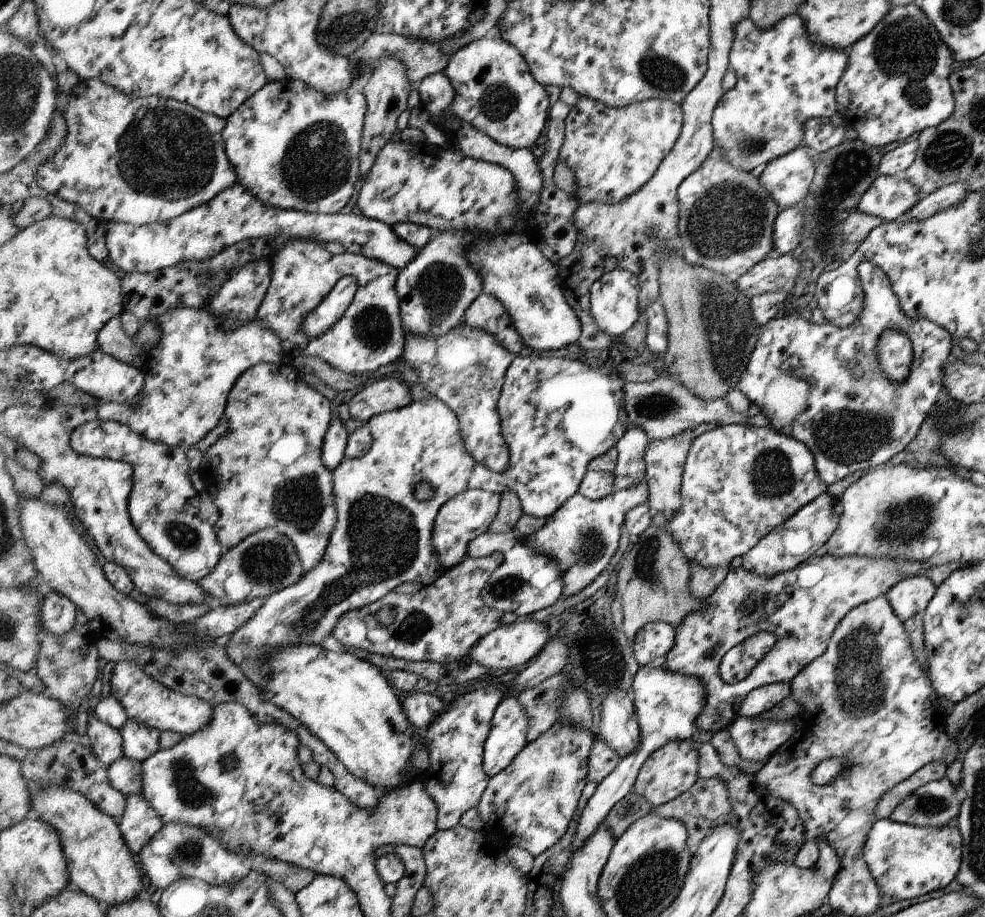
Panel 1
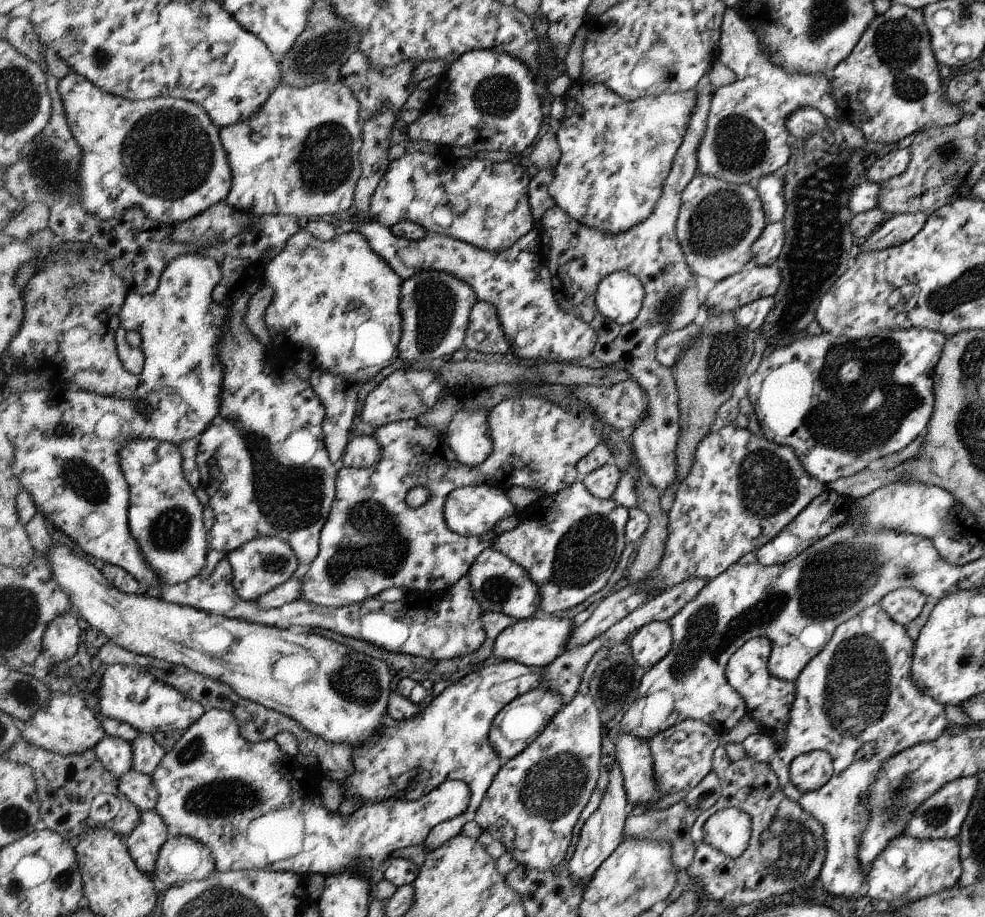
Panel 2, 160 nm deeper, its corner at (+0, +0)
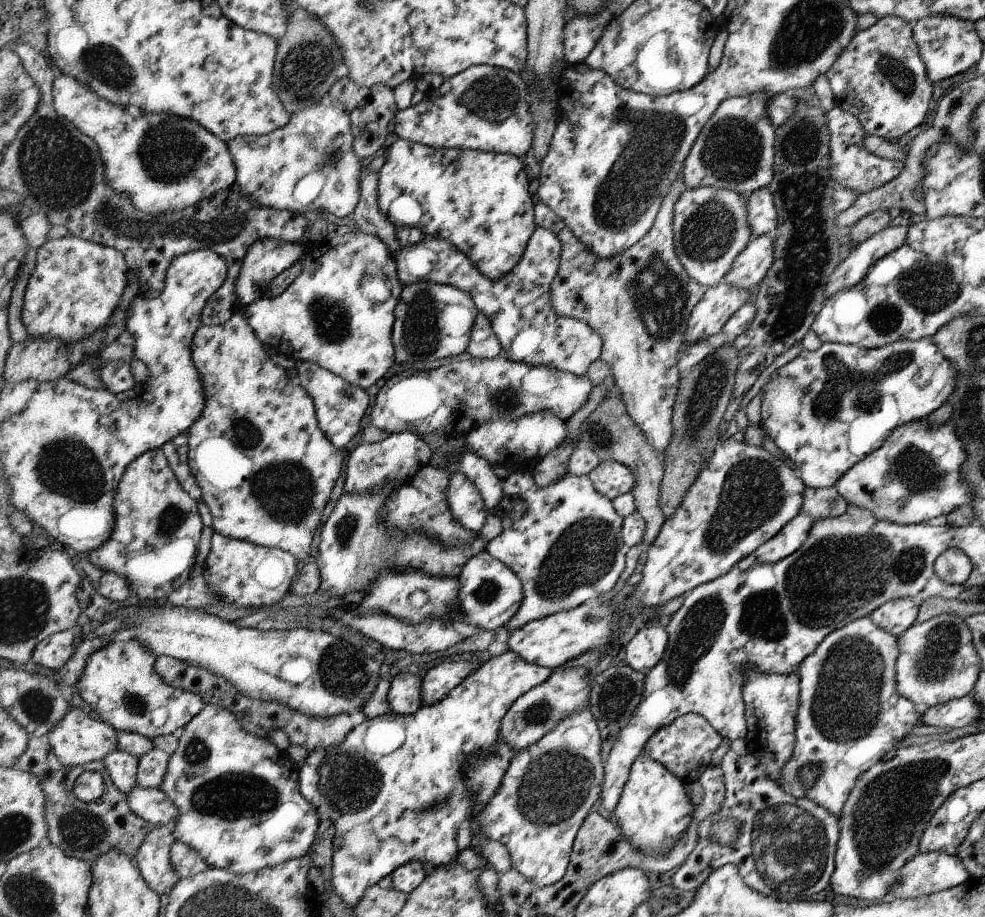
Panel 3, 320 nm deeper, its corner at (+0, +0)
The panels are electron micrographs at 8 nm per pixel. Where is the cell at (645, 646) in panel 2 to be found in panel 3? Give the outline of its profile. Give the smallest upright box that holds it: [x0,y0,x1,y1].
[626,624,669,670]

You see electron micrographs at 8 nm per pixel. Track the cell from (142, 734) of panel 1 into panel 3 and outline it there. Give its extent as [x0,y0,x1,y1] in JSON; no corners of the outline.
[139,748,171,789]

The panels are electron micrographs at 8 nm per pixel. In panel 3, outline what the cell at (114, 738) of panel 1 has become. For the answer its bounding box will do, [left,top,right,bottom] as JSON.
[104,748,141,795]

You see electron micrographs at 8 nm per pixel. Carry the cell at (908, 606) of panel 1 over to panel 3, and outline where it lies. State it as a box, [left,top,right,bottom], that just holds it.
[870,598,920,637]

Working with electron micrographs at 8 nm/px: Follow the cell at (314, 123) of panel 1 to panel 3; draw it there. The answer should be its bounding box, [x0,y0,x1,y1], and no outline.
[228,94,363,217]

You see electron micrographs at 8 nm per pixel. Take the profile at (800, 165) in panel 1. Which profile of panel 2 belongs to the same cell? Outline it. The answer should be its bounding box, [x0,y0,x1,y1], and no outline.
[754,173,786,223]

